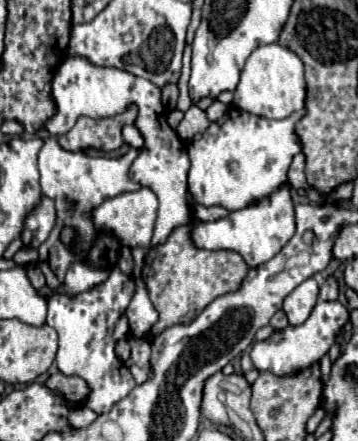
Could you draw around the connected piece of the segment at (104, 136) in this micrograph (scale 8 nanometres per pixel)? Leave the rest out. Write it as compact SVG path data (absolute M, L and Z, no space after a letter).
M131 104L125 112L111 118L87 118L81 116L73 130L59 136L59 144L69 152L81 152L85 148L95 148L103 152L111 152L121 148L123 136L121 128L125 124L133 124L137 118L137 108Z

